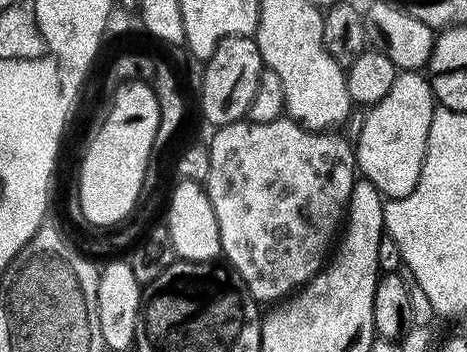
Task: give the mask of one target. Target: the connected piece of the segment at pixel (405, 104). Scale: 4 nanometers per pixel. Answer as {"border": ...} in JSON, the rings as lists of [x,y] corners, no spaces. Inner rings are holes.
{"border":[[[415,70],[397,73],[390,91],[369,109],[369,115],[360,126],[360,139],[354,142],[356,164],[359,173],[372,182],[383,197],[391,200],[408,196],[417,186],[435,111],[432,83]]]}

